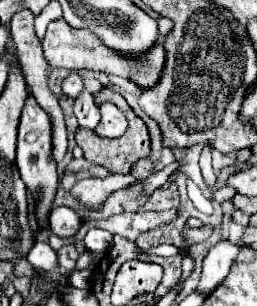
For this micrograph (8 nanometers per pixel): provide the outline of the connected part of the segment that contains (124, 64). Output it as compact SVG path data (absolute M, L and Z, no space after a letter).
M62 17L49 23L47 33L43 37L43 51L45 51L45 59L51 67L67 67L73 71L79 71L79 69L103 71L107 75L119 75L119 77L133 79L141 87L153 85L159 79L159 73L165 63L165 51L161 45L155 45L143 59L137 59L137 61L127 59L127 57L121 57L119 53L113 53L111 49L105 49L105 45L101 41L97 41L97 37L93 33L89 33L89 30L69 27L67 21Z

